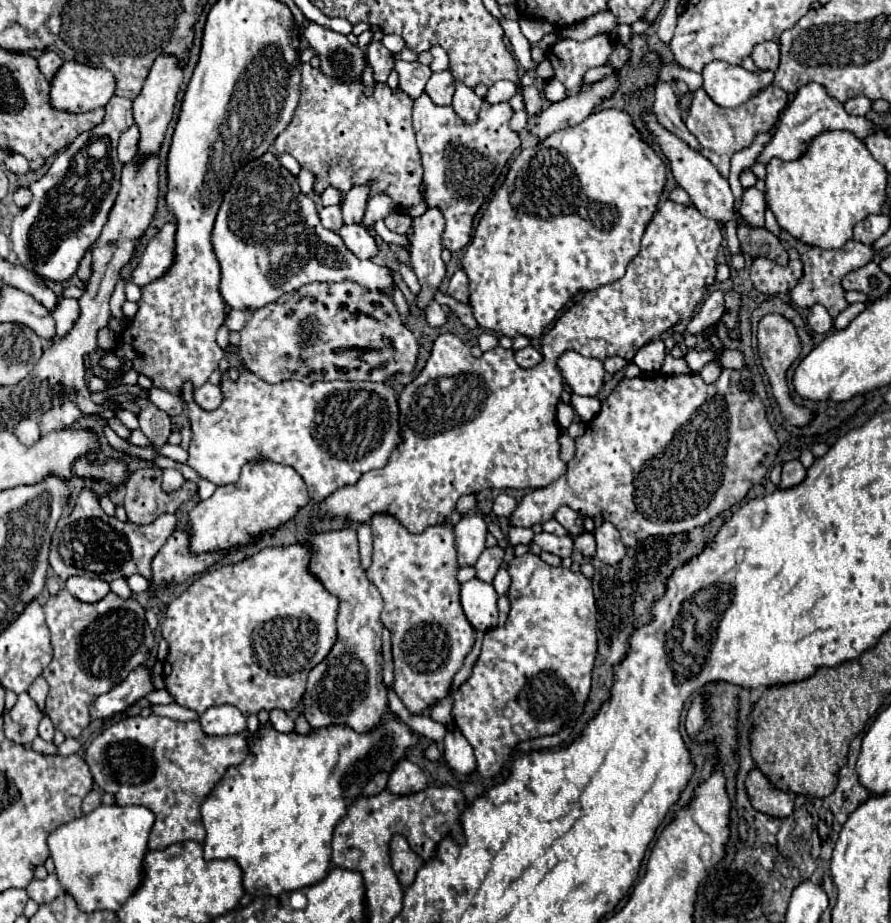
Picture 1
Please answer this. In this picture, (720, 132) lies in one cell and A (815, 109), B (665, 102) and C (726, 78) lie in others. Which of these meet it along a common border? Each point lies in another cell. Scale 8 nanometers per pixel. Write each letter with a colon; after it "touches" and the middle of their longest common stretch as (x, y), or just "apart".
A: touches (781, 112)
B: touches (691, 132)
C: touches (735, 106)

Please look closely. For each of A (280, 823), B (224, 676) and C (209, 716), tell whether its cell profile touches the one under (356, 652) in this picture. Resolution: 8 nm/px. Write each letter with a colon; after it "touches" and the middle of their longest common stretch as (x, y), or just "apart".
A: touches (352, 728)
B: touches (336, 615)
C: apart

